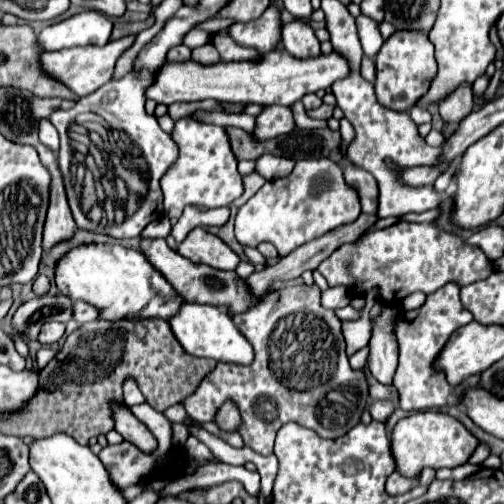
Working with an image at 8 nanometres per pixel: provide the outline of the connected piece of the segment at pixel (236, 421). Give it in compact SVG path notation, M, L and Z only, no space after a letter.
M227 400L227 402L223 402L223 406L217 410L213 422L215 422L215 424L219 426L219 430L223 430L223 432L239 432L243 420L241 420L241 412L239 412L237 404L235 404L233 400Z

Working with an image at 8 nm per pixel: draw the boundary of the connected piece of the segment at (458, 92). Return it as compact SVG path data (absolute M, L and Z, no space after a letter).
M461 84L459 88L449 92L449 96L445 96L441 100L439 112L441 112L443 120L447 122L445 136L449 136L449 132L455 132L457 124L471 112L471 106L473 106L473 98L471 98L471 86L469 84Z

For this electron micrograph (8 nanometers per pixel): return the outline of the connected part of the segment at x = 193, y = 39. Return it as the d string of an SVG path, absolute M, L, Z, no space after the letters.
M191 30L191 32L187 32L187 36L183 36L183 44L189 48L197 48L207 42L209 42L209 32L205 32L205 30Z

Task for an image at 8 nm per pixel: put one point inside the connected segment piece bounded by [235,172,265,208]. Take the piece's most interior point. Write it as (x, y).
(252, 182)

